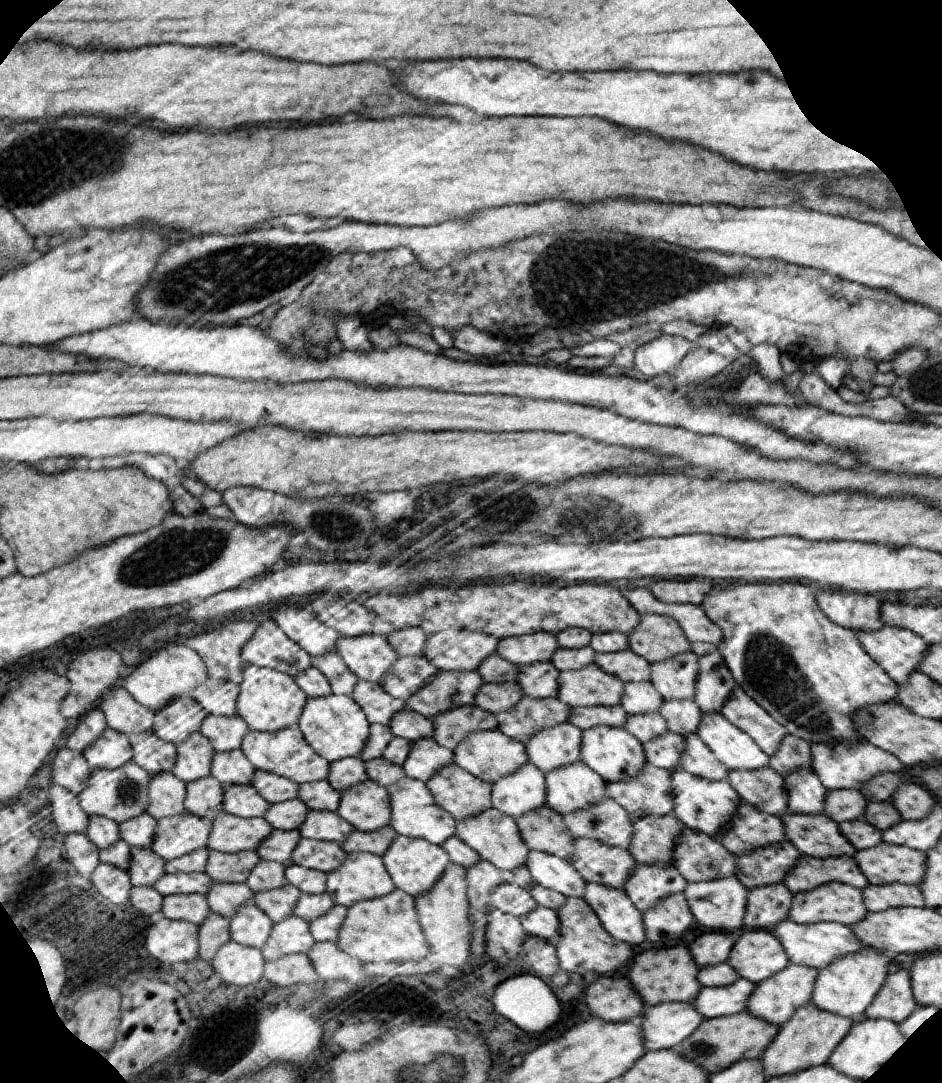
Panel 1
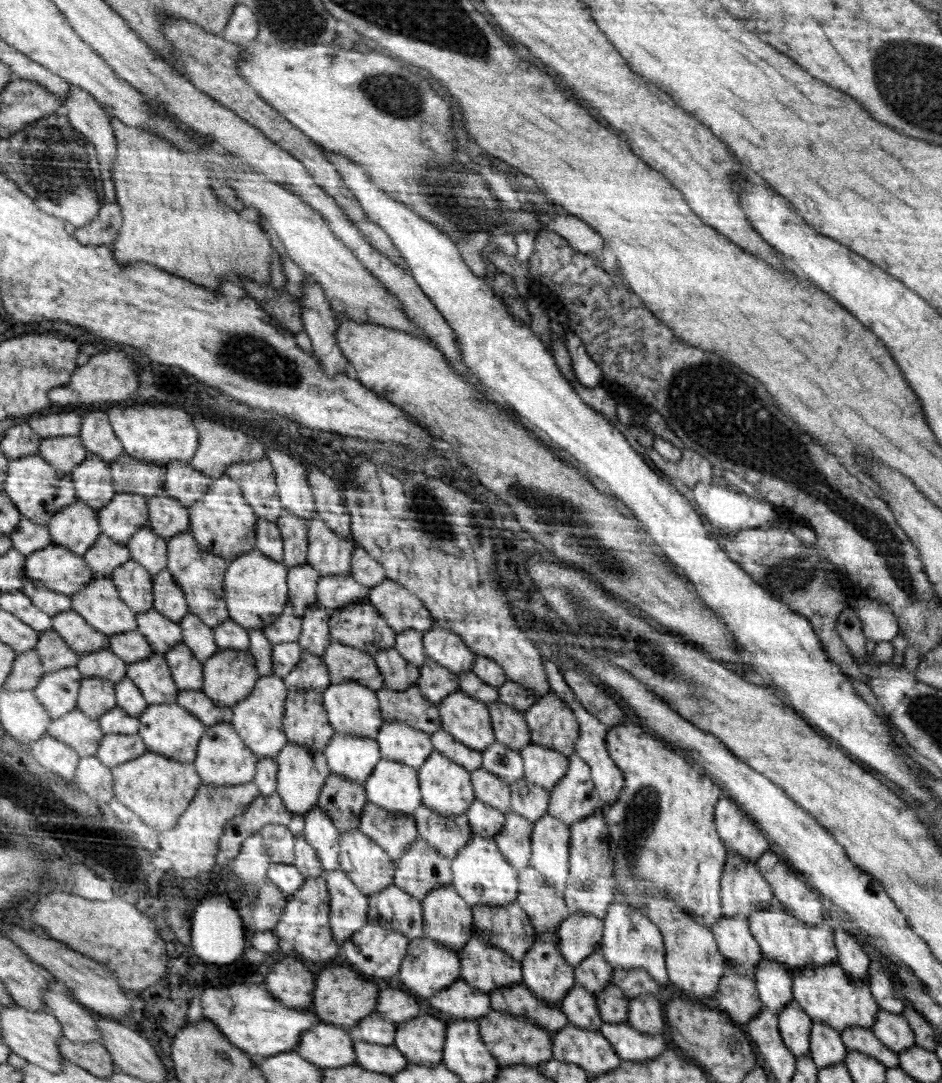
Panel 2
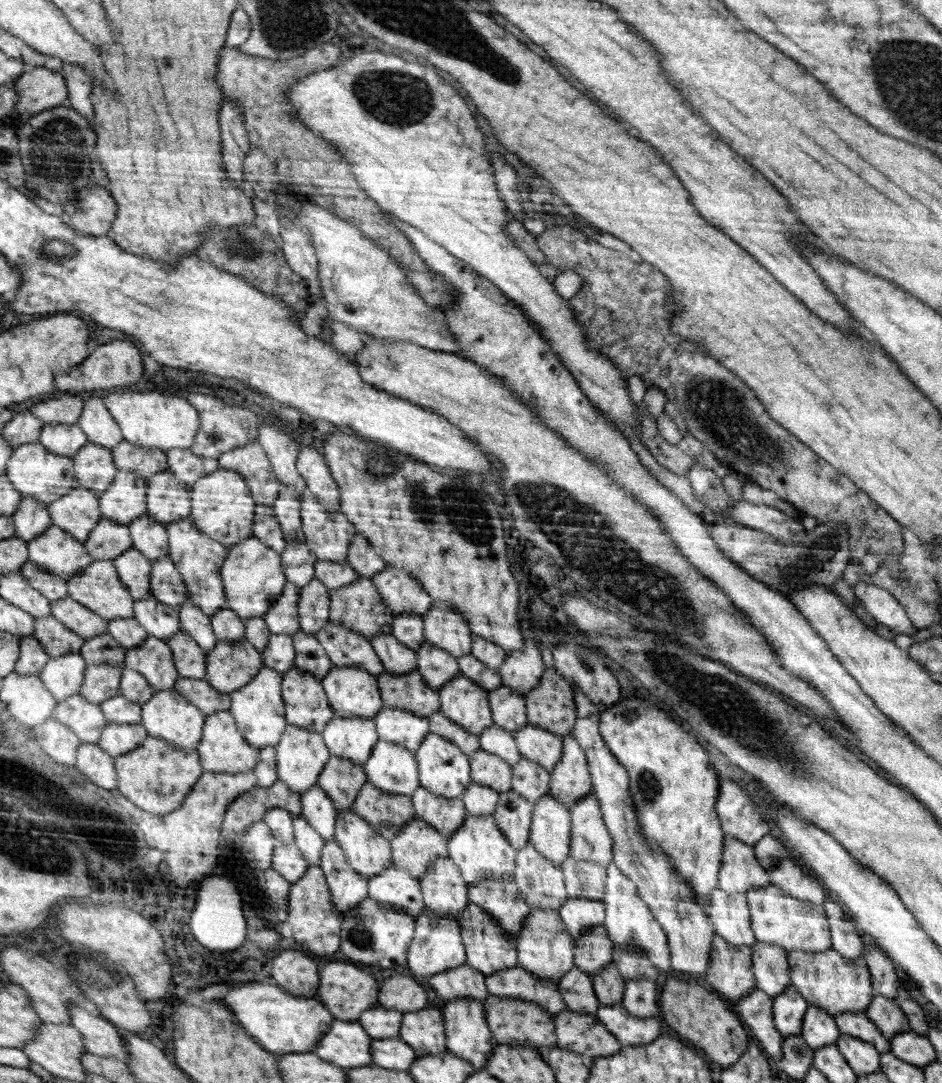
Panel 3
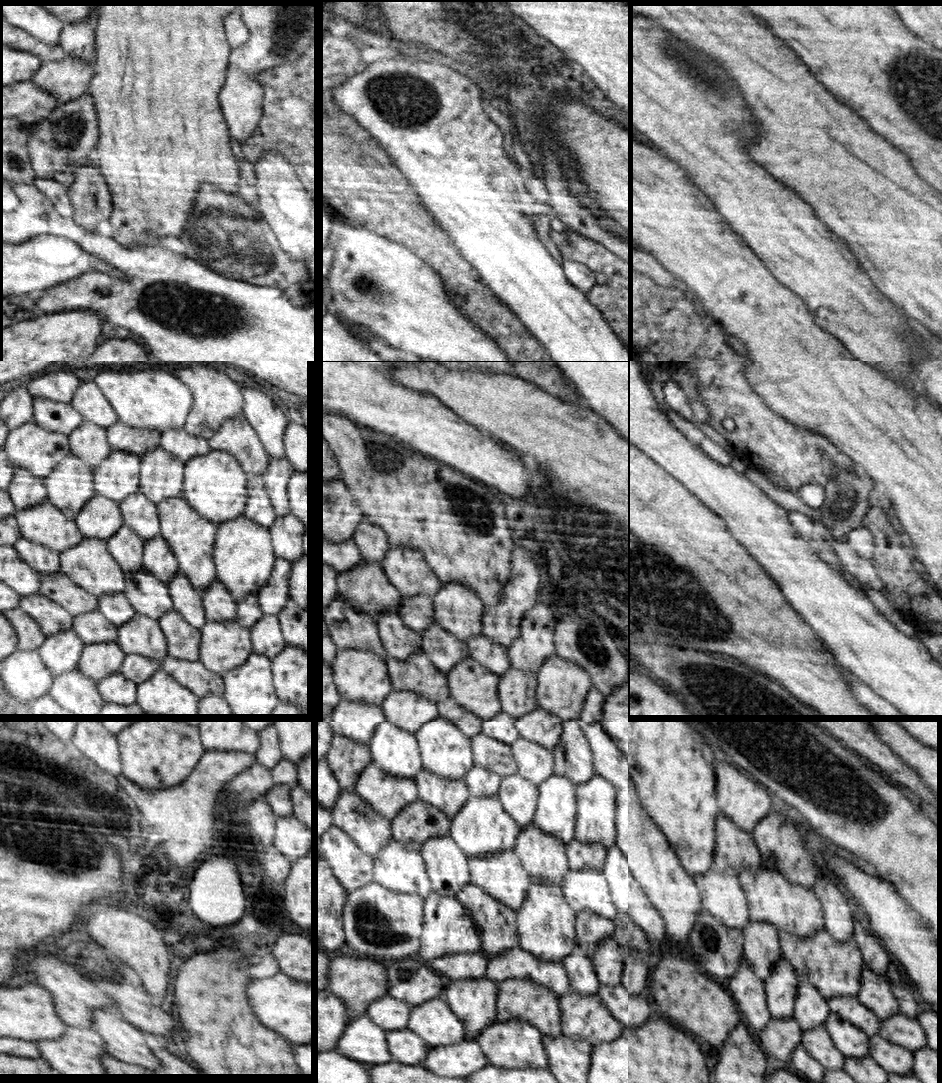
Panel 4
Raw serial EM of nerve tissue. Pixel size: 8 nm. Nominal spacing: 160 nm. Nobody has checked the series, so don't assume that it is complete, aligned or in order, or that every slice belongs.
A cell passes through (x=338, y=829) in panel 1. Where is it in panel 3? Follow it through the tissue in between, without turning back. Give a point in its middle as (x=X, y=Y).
(x=191, y=659)

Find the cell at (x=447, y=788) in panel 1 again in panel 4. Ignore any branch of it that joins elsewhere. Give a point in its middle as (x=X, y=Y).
(x=294, y=671)

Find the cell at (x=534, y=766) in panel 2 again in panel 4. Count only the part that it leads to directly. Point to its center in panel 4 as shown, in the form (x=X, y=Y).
(x=538, y=726)

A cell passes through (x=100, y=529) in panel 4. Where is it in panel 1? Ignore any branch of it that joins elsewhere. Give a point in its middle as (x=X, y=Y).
(x=205, y=797)

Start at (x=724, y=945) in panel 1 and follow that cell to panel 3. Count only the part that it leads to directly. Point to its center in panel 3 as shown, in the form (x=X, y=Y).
(x=403, y=994)

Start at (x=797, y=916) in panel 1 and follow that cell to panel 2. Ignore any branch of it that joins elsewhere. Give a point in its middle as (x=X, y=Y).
(x=514, y=1040)

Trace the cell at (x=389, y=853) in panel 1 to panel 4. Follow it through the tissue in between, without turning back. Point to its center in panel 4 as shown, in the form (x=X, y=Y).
(x=223, y=731)

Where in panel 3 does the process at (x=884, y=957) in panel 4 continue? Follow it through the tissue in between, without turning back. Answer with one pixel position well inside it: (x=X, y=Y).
(x=887, y=984)

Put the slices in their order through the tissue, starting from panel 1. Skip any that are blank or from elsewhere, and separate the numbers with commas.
1, 2, 3, 4

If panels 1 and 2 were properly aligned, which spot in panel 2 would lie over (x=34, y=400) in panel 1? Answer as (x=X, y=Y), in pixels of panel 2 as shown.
(x=228, y=137)

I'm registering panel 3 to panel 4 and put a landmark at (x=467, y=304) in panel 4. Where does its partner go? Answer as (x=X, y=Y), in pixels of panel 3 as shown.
(x=459, y=302)

